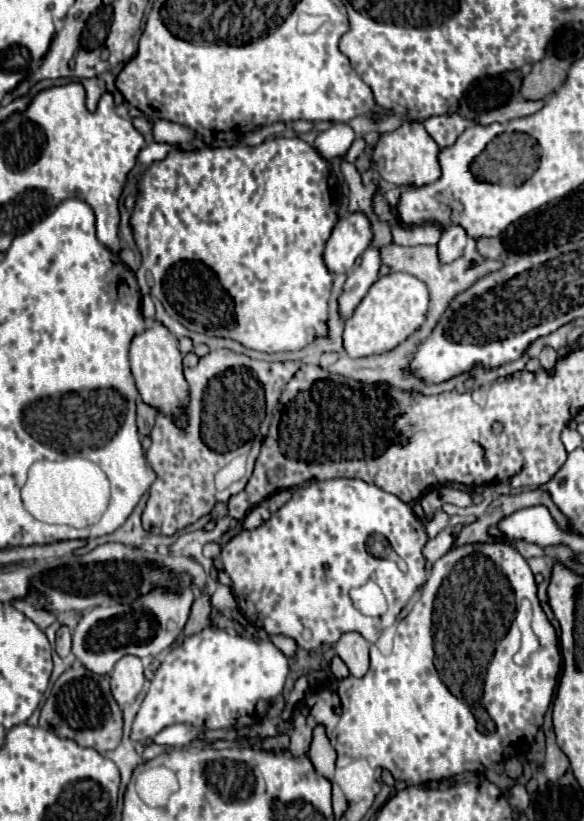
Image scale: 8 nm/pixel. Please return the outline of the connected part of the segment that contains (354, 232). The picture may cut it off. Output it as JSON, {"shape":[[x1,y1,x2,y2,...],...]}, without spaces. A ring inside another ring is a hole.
{"shape":[[357,212,341,218,333,228,331,238,327,240,323,252,325,266,331,274,347,274,353,268,357,256,367,250,371,240,373,234,369,220,363,214]]}

